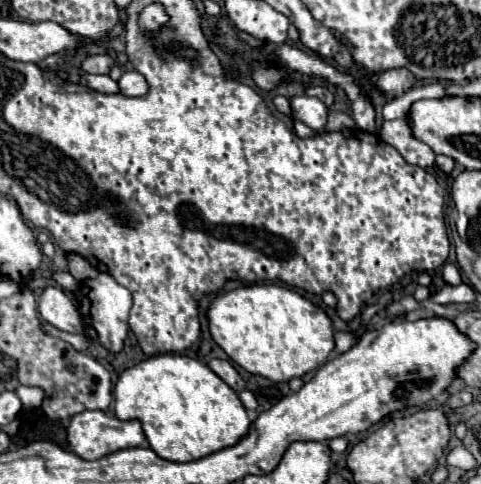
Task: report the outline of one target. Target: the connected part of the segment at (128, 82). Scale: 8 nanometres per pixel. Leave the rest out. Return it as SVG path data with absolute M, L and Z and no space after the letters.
M131 70L119 78L119 88L121 88L121 94L133 98L133 96L145 96L149 90L149 84L141 74L137 74L137 70Z

